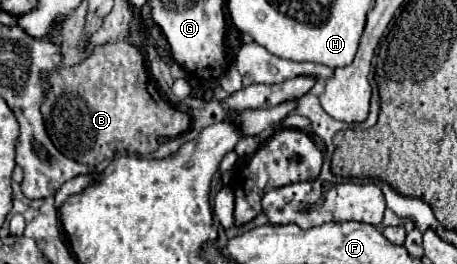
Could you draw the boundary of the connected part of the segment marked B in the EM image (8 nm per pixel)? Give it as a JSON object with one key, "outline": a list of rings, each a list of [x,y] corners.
{"outline":[[[114,42],[94,48],[94,52],[80,64],[52,72],[48,80],[48,94],[42,104],[46,130],[54,146],[68,158],[90,168],[124,154],[150,154],[158,148],[158,138],[174,138],[190,128],[190,116],[172,108],[162,94],[148,82],[144,56],[130,42]]]}

